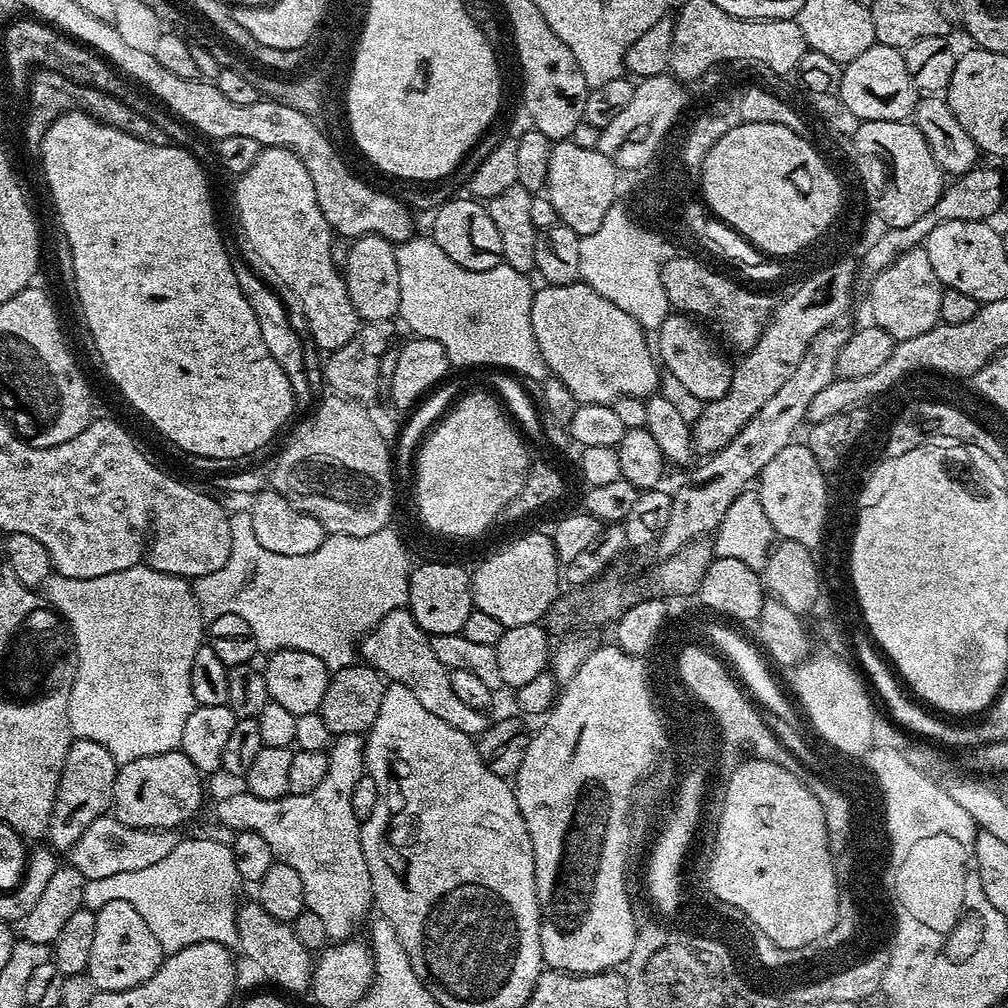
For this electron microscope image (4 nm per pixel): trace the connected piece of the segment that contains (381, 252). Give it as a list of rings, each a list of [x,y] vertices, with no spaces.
[[[358,236],[349,246],[349,257],[342,269],[344,285],[356,315],[364,322],[395,321],[400,314],[400,257],[397,245],[381,236]]]

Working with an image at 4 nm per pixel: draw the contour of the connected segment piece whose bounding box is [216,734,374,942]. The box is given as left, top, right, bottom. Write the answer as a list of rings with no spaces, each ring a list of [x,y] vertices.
[[[346,734],[333,739],[328,752],[328,769],[326,778],[310,794],[291,794],[283,796],[281,800],[267,800],[258,798],[254,793],[241,790],[216,804],[216,816],[236,832],[254,832],[262,834],[266,843],[270,845],[273,857],[286,866],[294,866],[302,878],[304,887],[304,902],[307,911],[318,914],[322,923],[326,925],[329,941],[339,942],[349,939],[353,935],[356,923],[373,907],[372,883],[370,870],[366,866],[366,858],[362,854],[360,841],[361,821],[357,820],[352,805],[354,786],[366,775],[366,759],[364,756],[366,740],[363,735]]]

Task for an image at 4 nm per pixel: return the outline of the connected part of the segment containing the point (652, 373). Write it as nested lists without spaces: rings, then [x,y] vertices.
[[[583,282],[549,284],[532,297],[532,325],[538,350],[542,350],[545,369],[561,380],[565,388],[582,404],[612,404],[620,396],[647,398],[657,391],[662,376],[654,363],[654,352],[645,329],[626,310],[618,310],[614,302],[602,298]]]

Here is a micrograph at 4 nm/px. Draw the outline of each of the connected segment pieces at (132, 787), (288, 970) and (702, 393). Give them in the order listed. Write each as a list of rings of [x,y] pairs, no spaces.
[[[179,750],[150,754],[134,762],[119,765],[112,808],[117,819],[126,826],[138,828],[179,829],[200,808],[204,800],[202,773]]]
[[[258,902],[241,903],[236,914],[236,936],[238,948],[244,951],[248,960],[256,963],[256,968],[272,984],[277,984],[285,993],[309,991],[314,967],[313,953],[308,951],[302,942],[298,942],[298,934],[294,934],[291,923],[274,918],[274,914],[266,914]]]
[[[669,314],[655,333],[656,340],[654,336],[654,348],[662,368],[664,363],[663,371],[678,378],[678,382],[682,382],[690,394],[705,402],[717,400],[728,392],[733,369],[727,358],[708,341],[707,335],[709,333],[693,317],[687,314]]]

